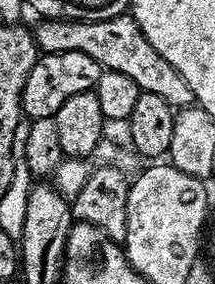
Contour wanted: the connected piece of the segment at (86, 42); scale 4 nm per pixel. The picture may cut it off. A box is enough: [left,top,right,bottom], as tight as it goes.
[35,16,195,108]

